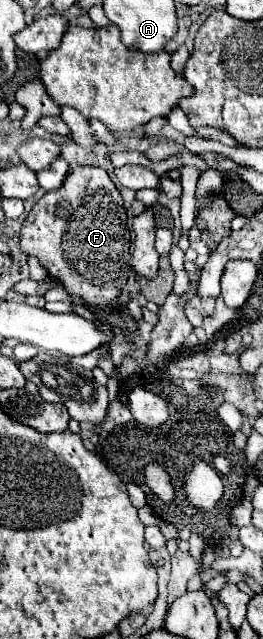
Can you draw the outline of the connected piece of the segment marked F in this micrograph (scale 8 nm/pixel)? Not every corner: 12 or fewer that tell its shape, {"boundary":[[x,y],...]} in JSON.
{"boundary":[[78,166],[22,222],[86,306],[126,288],[130,230],[102,168]]}

